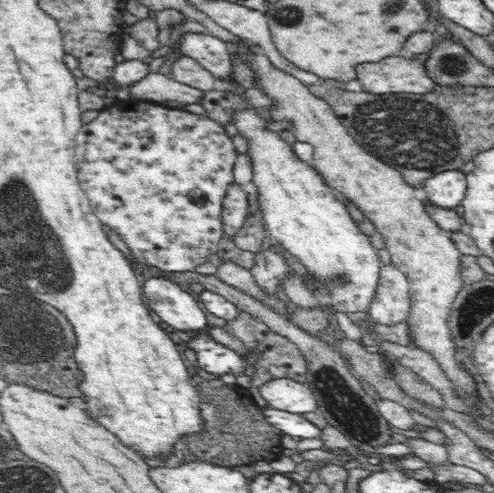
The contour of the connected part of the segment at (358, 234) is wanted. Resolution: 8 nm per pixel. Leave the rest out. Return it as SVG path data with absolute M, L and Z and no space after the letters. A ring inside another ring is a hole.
M267 108L247 109L239 111L231 121L239 134L249 140L247 154L253 160L252 181L257 186L261 221L273 241L297 257L316 281L328 287L331 305L339 317L369 311L382 265L378 250L359 229L346 205L340 203L337 191L324 182L314 167L303 163L279 133L266 130L266 124L271 123L268 115ZM343 275L346 282L337 282Z

